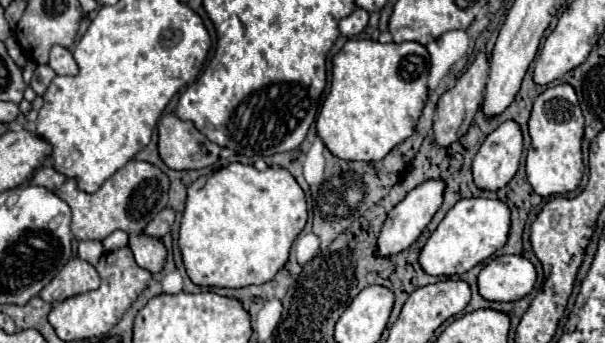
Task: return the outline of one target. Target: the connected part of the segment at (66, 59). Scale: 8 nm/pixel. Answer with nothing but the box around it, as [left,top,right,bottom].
[48,45,78,75]

